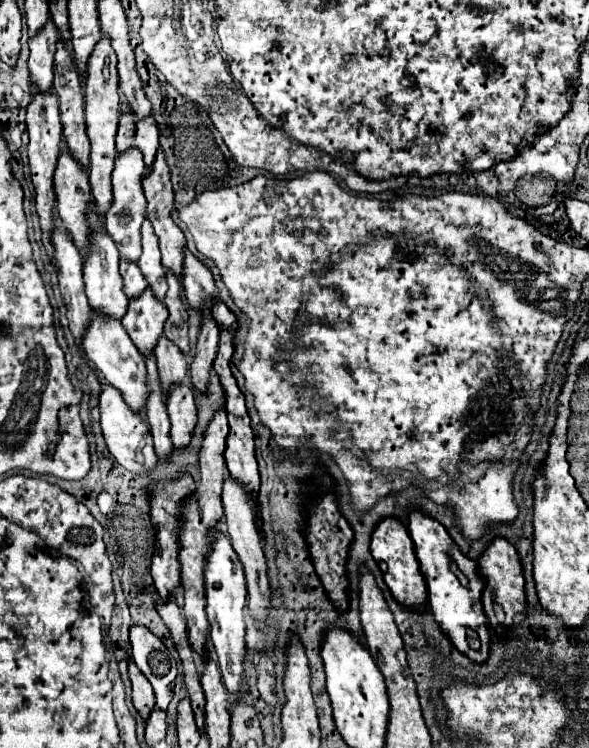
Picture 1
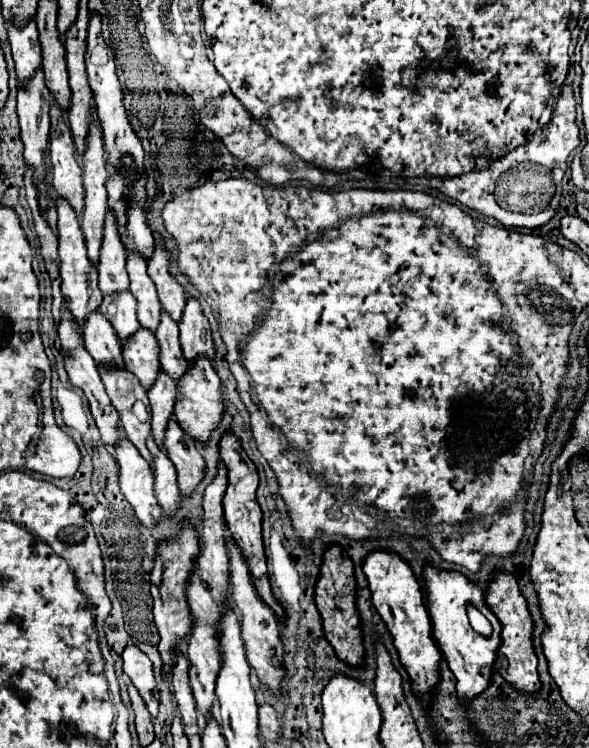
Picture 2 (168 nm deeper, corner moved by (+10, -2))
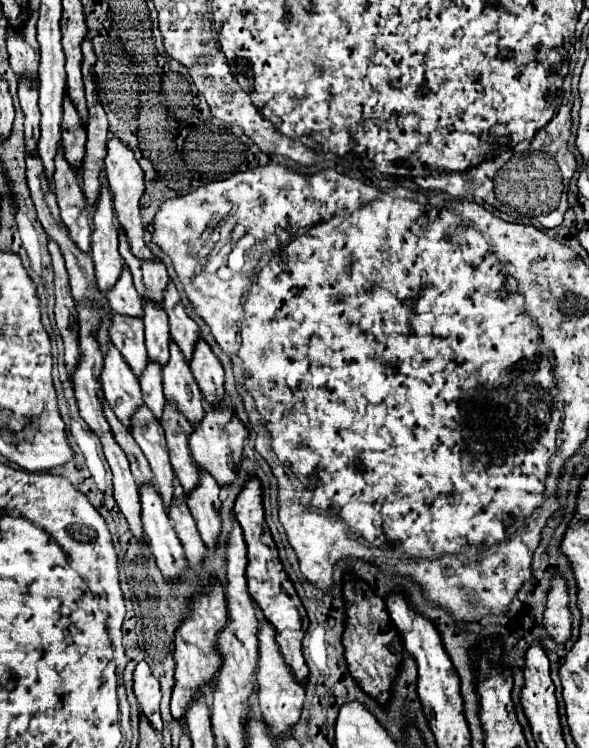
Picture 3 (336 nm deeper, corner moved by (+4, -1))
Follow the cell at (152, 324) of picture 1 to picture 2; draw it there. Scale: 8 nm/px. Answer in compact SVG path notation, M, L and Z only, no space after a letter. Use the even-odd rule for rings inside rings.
M138 329L134 337L128 339L128 343L122 349L124 367L134 373L140 381L140 385L148 391L156 375L160 373L160 361L158 361L158 343L154 339L154 333L148 329Z

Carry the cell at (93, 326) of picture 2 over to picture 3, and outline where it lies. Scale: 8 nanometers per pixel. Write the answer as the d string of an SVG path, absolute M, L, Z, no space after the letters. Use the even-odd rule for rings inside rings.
M112 342L108 344L108 352L104 354L100 384L114 414L122 420L124 426L130 426L128 420L134 414L134 408L142 404L142 392L136 374Z

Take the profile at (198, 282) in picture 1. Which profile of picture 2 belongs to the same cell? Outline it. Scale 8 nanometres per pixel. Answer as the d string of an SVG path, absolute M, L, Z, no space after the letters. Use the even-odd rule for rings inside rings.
M188 299L184 307L184 315L180 321L180 343L186 361L196 361L196 357L214 359L214 343L210 337L210 325L202 315L200 303L196 299Z

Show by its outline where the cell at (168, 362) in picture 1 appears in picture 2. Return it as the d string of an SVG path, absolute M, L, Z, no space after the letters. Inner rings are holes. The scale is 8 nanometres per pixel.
M160 373L148 391L148 399L152 409L152 437L156 445L166 453L164 435L172 419L172 405L176 403L176 381L172 381L166 373Z

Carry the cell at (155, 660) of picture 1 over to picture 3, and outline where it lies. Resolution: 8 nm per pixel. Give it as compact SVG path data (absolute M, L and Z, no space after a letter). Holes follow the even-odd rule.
M140 660L134 670L134 694L140 704L140 712L150 720L156 730L162 730L160 720L160 684L152 676L146 660Z

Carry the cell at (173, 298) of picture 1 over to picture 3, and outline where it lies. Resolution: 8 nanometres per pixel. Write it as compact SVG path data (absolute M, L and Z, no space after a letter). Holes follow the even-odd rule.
M174 340L170 342L170 360L164 366L164 394L166 400L176 402L178 410L190 420L190 424L202 420L202 390Z

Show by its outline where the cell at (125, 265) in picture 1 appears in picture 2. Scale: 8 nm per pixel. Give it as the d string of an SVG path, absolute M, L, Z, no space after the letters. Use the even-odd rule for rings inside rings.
M130 291L118 293L116 297L106 295L100 305L100 313L104 313L108 321L112 321L112 327L116 329L122 347L124 341L128 341L128 337L132 337L132 333L140 329L140 323L136 319L136 299L132 297Z

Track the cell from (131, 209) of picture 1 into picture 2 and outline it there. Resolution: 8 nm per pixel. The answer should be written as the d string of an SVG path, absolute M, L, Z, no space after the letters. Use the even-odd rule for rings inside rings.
M108 211L104 223L104 241L98 263L98 283L104 295L116 295L128 291L128 273L126 273L126 251L116 231L116 219Z

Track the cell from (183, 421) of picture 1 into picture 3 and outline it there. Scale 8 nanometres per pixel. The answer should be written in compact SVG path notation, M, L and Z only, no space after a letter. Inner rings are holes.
M198 468L198 476L200 476L198 486L186 496L186 504L198 524L198 532L204 544L210 550L214 550L216 538L220 534L220 516L218 516L220 486L210 472L202 472Z

